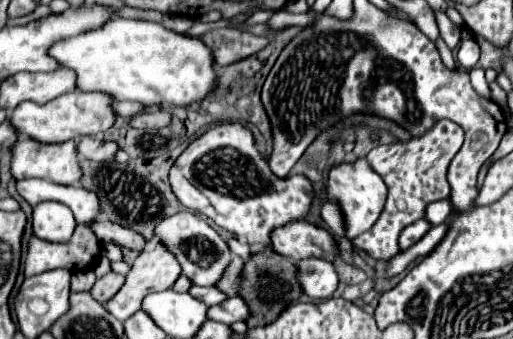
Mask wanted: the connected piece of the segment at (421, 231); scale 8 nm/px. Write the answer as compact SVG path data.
M420 220L420 222L414 222L412 226L406 226L400 234L400 250L406 250L412 244L416 244L428 230L430 230L430 224L426 220Z

